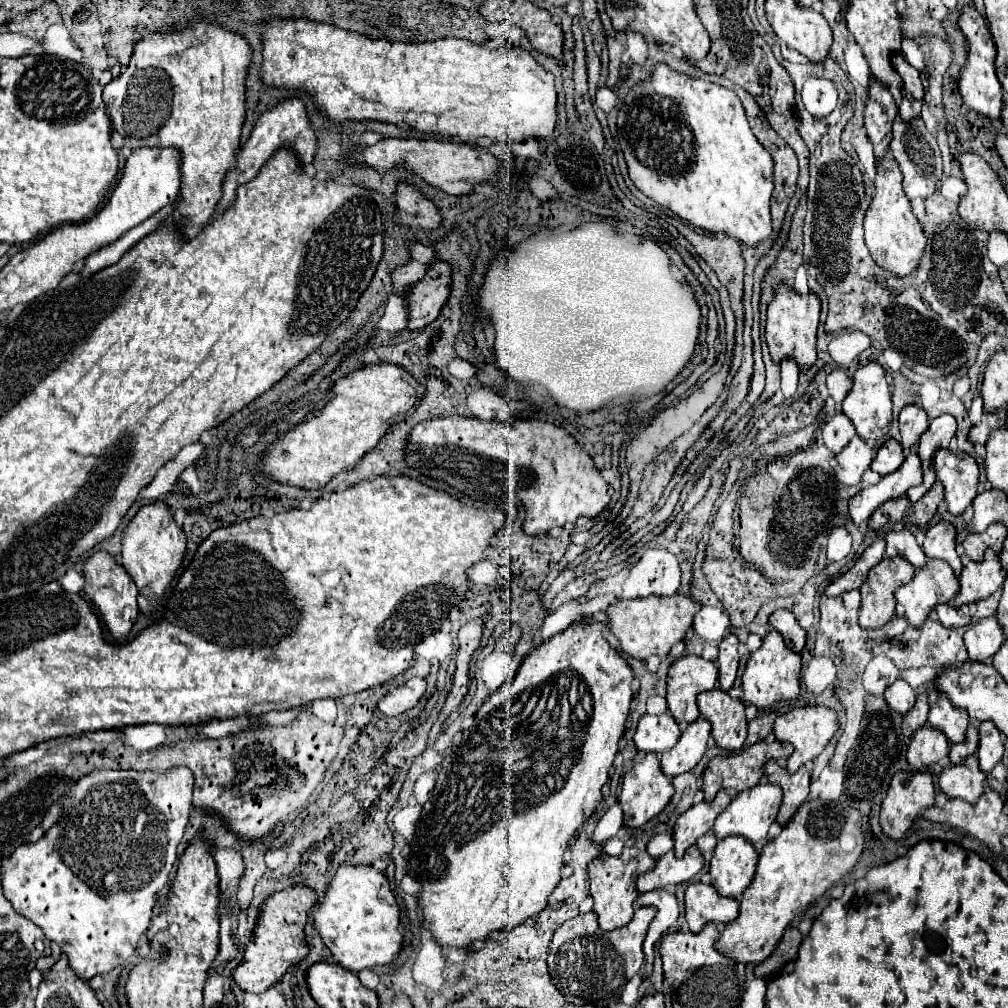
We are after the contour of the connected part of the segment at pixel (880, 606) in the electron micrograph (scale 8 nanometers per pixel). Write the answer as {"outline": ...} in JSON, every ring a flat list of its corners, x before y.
{"outline":[[884,558,870,572,866,582,860,586,862,606,860,606,860,626,880,628,894,616,896,588,910,582,914,566,904,558]]}

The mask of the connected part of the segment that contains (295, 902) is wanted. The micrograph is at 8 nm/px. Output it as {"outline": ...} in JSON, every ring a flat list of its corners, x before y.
{"outline":[[292,886,282,892,274,892,262,902,254,934,244,950,244,958,232,972,232,980,244,992,256,994,268,990,286,974,290,966,298,964,308,954,304,924,308,920,308,910,314,906,314,902,316,892,308,886]]}

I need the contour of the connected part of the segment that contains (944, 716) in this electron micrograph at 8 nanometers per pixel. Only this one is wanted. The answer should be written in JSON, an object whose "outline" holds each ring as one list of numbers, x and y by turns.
{"outline":[[940,696,930,706,928,722,934,728,942,730,952,744,964,742,964,734,966,734,966,728,968,728,968,714,962,708,956,708,946,696]]}

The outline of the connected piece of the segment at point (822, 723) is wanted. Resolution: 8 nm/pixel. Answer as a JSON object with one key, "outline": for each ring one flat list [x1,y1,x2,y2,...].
{"outline":[[818,704,804,706,804,708,794,708,794,710,788,710,788,712,780,714,774,720,776,740,786,740,794,746,794,752,788,758,788,772,796,772,800,766,812,762,826,748,830,738,836,734,838,726,840,726,838,714,834,710,830,710,826,706,818,706]]}

